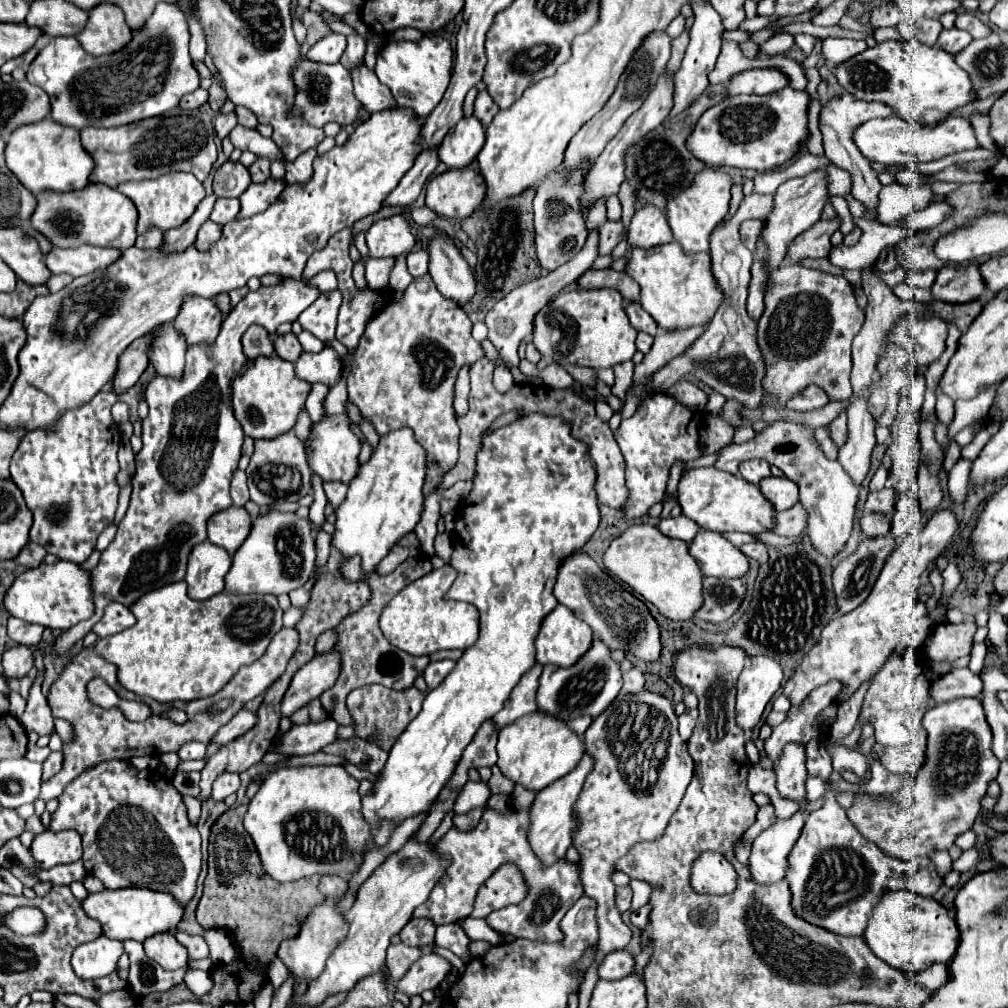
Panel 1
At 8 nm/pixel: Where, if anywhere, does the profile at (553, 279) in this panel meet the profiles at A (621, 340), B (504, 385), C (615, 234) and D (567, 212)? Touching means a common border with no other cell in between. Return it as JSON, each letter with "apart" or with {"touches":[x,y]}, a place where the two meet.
{"A":{"touches":[540,310]},"B":{"touches":[503,368]},"C":{"touches":[597,242]},"D":{"touches":[573,257]}}

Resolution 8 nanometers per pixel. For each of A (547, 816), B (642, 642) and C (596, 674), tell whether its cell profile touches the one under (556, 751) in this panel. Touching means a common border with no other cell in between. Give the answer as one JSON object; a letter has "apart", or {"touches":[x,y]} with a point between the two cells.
{"A":{"touches":[562,776]},"B":"apart","C":{"touches":[551,716]}}

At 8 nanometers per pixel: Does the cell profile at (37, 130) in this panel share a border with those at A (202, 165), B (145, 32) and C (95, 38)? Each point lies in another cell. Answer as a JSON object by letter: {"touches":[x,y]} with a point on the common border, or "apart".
{"A":{"touches":[88,155]},"B":{"touches":[64,124]},"C":"apart"}

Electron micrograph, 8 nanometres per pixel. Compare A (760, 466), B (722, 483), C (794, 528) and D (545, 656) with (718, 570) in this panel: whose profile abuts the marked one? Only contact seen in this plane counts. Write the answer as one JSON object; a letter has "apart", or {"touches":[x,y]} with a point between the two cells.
{"A":"apart","B":{"touches":[711,530]},"C":"apart","D":"apart"}

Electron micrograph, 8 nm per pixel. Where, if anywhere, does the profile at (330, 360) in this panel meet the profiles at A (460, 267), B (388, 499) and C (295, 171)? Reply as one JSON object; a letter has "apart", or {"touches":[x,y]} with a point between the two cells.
{"A":"apart","B":"apart","C":"apart"}

